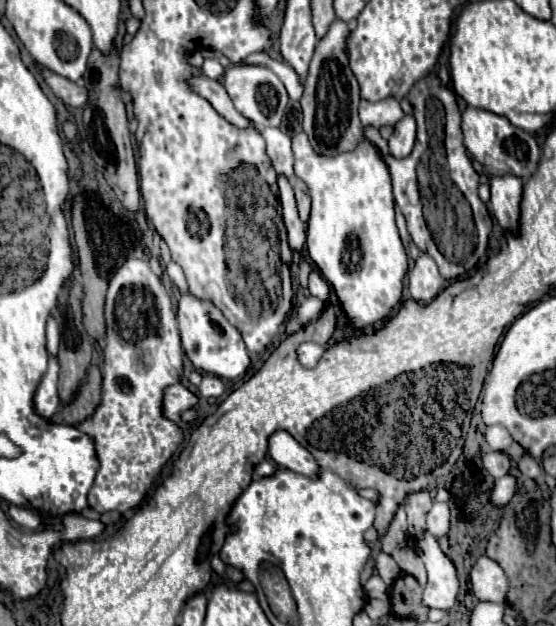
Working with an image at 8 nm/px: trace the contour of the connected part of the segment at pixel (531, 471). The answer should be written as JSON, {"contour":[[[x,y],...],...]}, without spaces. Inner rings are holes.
{"contour":[[[522,457],[520,461],[518,461],[518,469],[522,471],[522,475],[526,475],[526,477],[530,477],[530,479],[536,479],[538,475],[540,475],[540,465],[532,459],[532,457]]]}

